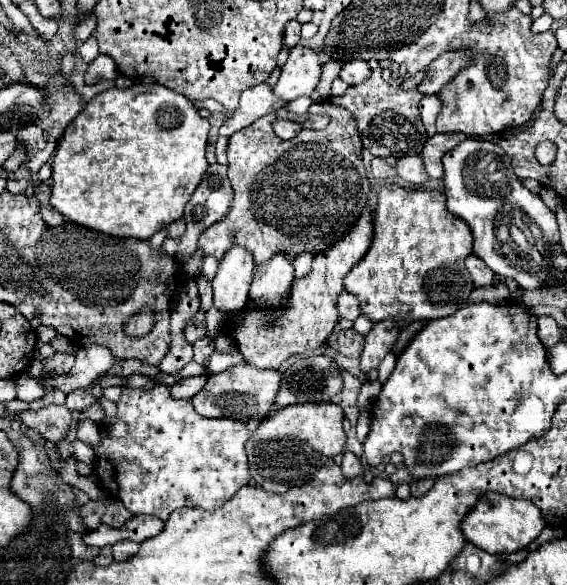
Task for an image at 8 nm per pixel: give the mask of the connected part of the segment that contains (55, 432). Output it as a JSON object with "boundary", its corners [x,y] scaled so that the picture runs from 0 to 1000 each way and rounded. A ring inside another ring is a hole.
{"boundary":[[[88,691],[71,701],[42,701],[32,711],[46,728],[63,732],[81,752],[95,759],[116,749],[127,721],[123,701],[116,694],[99,694],[99,691]]]}

